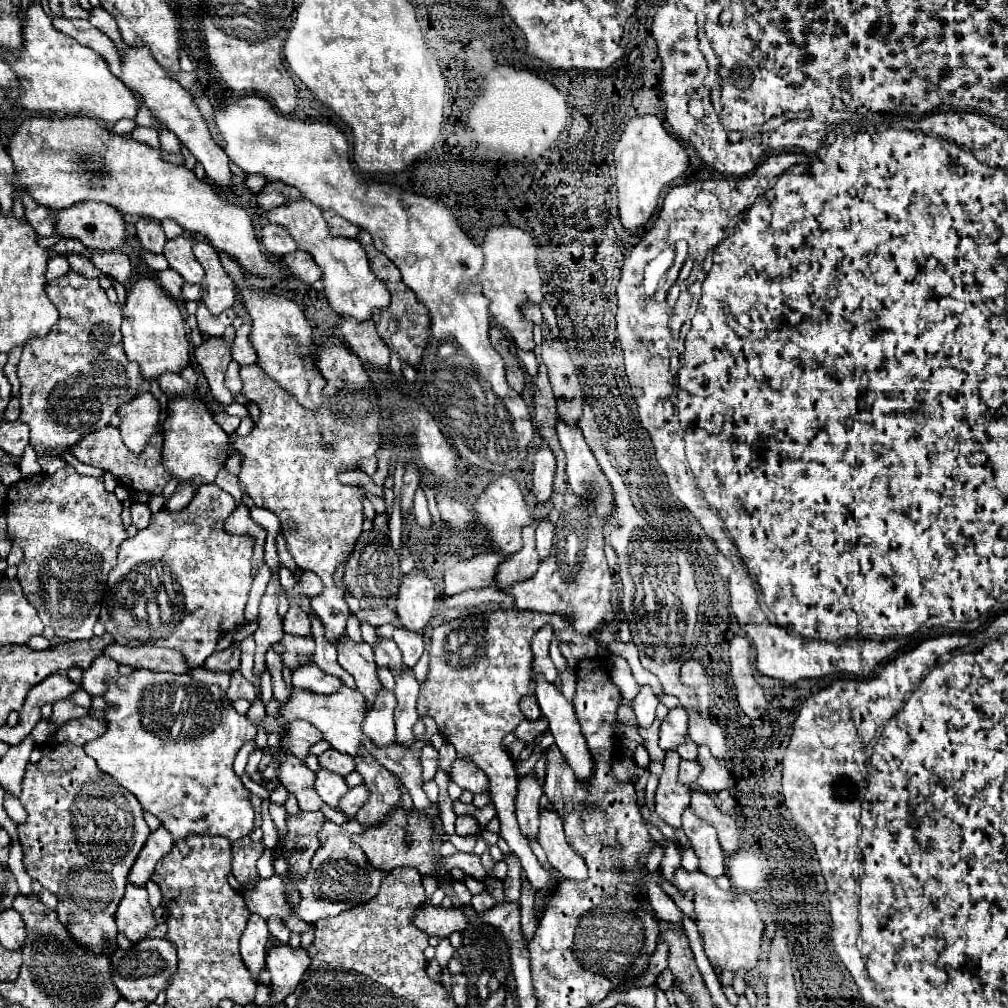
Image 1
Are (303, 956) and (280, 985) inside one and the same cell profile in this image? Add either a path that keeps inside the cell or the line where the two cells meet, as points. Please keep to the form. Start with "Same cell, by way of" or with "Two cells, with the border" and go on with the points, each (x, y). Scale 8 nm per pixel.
Same cell, by way of (289, 973)

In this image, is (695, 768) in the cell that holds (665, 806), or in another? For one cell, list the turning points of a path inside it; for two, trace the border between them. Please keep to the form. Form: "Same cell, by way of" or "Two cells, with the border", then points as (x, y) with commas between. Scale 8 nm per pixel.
Two cells, with the border (682, 760), (680, 762), (680, 769), (678, 774), (679, 781), (681, 783), (684, 783), (685, 785), (694, 787)

